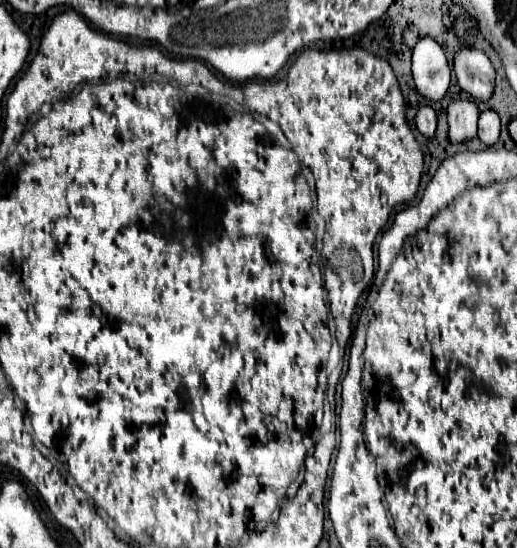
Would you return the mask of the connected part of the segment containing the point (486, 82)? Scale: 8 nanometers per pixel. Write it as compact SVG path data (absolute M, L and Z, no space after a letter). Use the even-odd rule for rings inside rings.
M462 49L454 59L458 85L474 99L488 101L494 93L494 67L484 51Z

